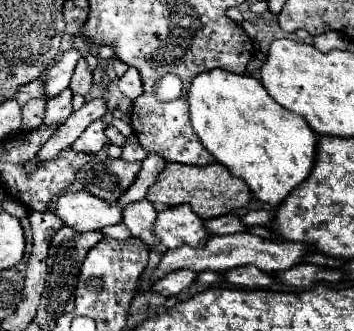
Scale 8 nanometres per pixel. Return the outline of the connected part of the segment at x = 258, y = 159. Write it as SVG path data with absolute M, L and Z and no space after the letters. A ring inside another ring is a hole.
M226 69L204 71L192 79L188 103L192 127L202 145L218 163L244 179L262 203L280 205L310 175L316 157L316 133L300 115L276 103L256 77Z

